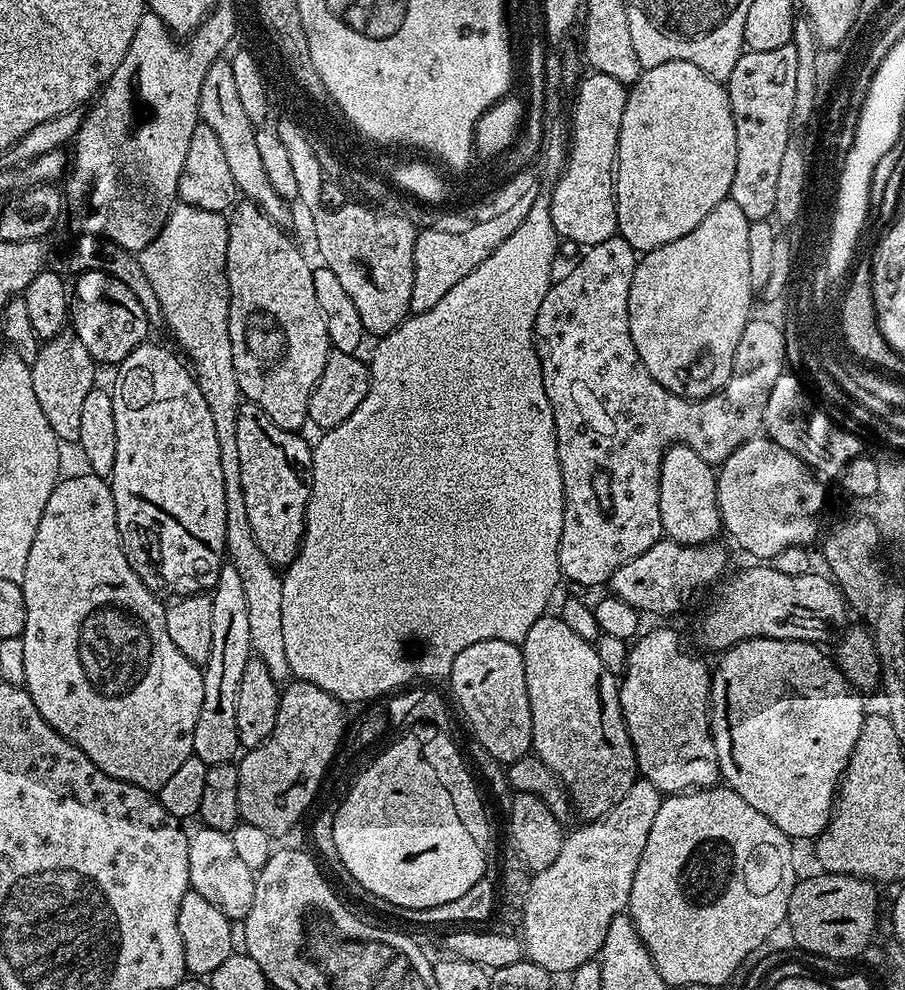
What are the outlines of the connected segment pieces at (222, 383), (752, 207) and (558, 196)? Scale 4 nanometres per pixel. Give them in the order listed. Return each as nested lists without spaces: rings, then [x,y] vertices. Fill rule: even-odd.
[[[180,202],[173,207],[154,242],[150,242],[150,246],[138,255],[146,278],[150,278],[150,286],[154,286],[154,294],[158,294],[164,324],[172,327],[185,352],[183,355],[194,369],[198,390],[202,390],[202,398],[206,398],[206,406],[210,406],[210,418],[214,418],[218,454],[222,454],[222,482],[226,482],[224,551],[234,570],[238,570],[242,577],[255,659],[270,670],[270,678],[284,682],[290,673],[282,635],[282,576],[277,565],[272,564],[258,547],[258,538],[254,538],[254,530],[250,530],[250,518],[246,518],[246,498],[242,498],[242,470],[238,466],[238,414],[242,397],[238,374],[234,374],[234,350],[230,346],[228,329],[227,241],[228,216],[225,213],[202,210],[193,204]]]
[[[793,43],[782,46],[778,50],[762,50],[761,52],[745,51],[734,62],[734,70],[730,70],[730,78],[726,81],[730,110],[734,114],[734,130],[736,131],[736,161],[734,162],[734,182],[730,199],[738,202],[742,214],[751,222],[767,220],[774,213],[774,193],[778,182],[778,169],[782,167],[782,154],[786,154],[786,146],[793,139],[795,83],[797,81],[798,54]]]
[[[589,71],[584,81],[575,85],[576,101],[570,104],[570,143],[568,145],[568,162],[564,172],[556,180],[552,188],[550,202],[550,218],[554,222],[557,237],[573,240],[579,246],[591,246],[598,242],[606,242],[617,235],[618,210],[616,209],[616,151],[618,150],[618,134],[622,126],[622,110],[626,110],[628,88],[618,78],[610,78],[610,74]]]

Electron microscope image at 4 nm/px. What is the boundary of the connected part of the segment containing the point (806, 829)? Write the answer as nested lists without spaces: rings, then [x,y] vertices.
[[[743,640],[727,649],[710,672],[712,741],[721,781],[796,842],[820,836],[832,821],[840,780],[866,715],[865,697],[844,677],[835,659],[820,648],[819,643],[806,640]]]

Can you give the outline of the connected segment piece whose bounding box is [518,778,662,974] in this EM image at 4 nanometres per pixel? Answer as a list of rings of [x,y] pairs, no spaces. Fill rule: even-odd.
[[[638,778],[629,792],[603,818],[581,823],[581,828],[573,827],[573,832],[565,835],[558,858],[554,858],[546,870],[535,873],[529,882],[524,916],[518,925],[527,959],[533,960],[547,972],[570,974],[587,960],[599,957],[602,942],[606,942],[606,930],[610,930],[610,922],[614,922],[614,918],[627,909],[630,886],[634,886],[634,870],[638,870],[642,849],[646,847],[646,838],[650,838],[650,826],[654,826],[661,799],[662,794],[651,782]]]

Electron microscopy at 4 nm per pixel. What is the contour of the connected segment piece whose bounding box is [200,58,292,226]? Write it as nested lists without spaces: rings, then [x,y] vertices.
[[[227,59],[215,60],[210,70],[206,70],[206,78],[202,78],[200,118],[203,124],[210,126],[210,130],[214,130],[214,134],[217,135],[239,193],[247,201],[257,204],[275,224],[287,225],[287,220],[292,216],[291,210],[288,209],[291,208],[289,201],[284,200],[282,194],[274,190],[270,178],[266,178],[266,169],[258,150],[257,125],[252,124],[242,108],[237,84],[234,83],[233,71]]]

